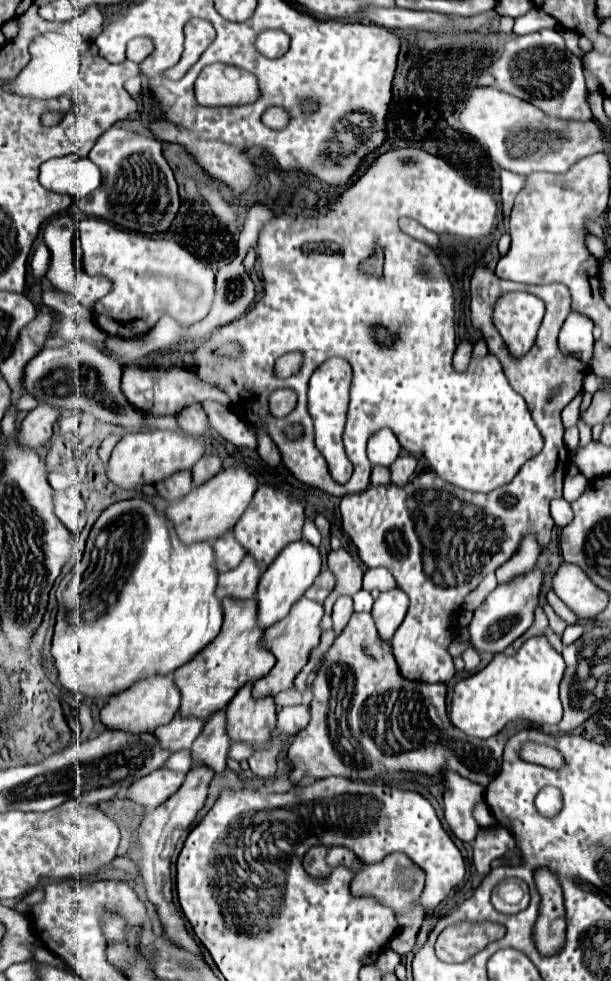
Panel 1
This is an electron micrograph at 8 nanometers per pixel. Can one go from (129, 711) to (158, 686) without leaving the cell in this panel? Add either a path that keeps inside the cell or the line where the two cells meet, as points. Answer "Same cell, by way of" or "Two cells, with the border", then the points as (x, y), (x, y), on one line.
Same cell, by way of (133, 708)

